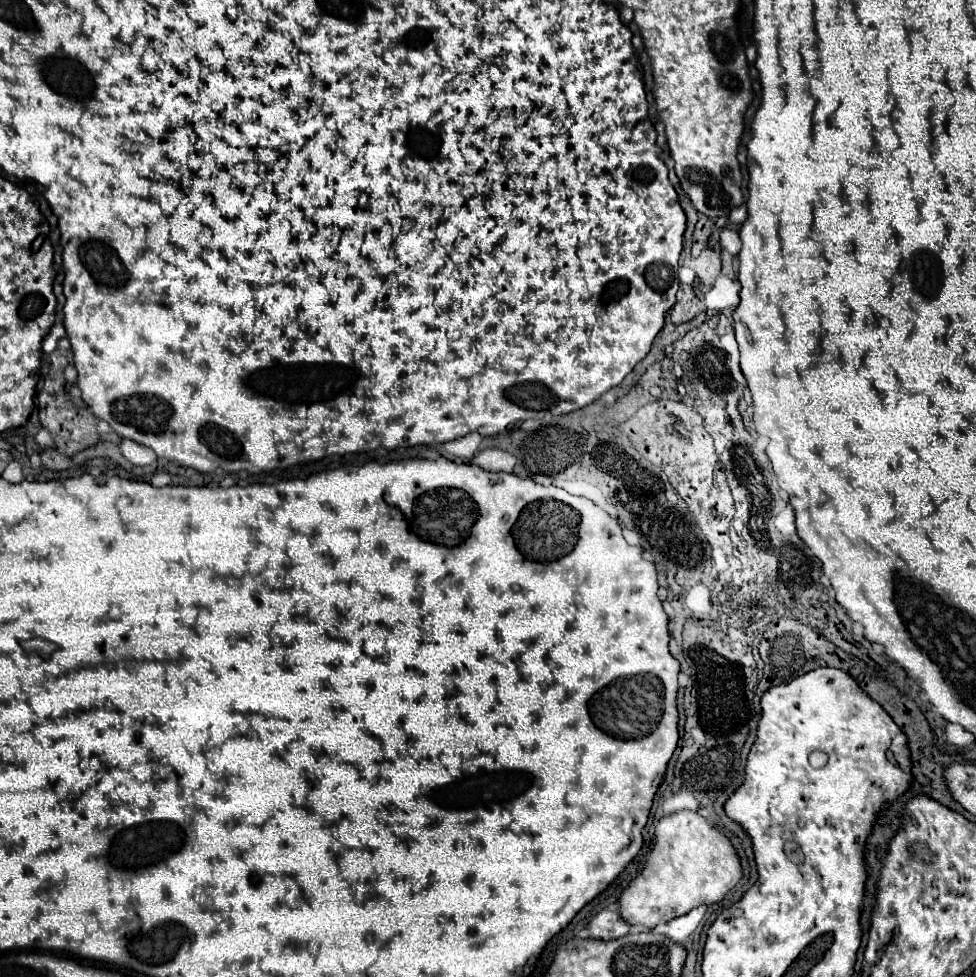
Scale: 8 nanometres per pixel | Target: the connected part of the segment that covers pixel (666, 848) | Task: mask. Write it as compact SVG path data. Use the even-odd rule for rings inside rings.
M682 810L658 822L652 854L644 870L622 892L620 914L632 926L654 928L696 906L720 902L740 878L742 866L730 838L698 812Z

